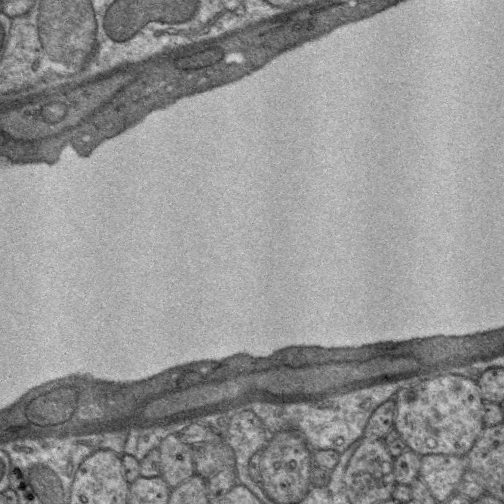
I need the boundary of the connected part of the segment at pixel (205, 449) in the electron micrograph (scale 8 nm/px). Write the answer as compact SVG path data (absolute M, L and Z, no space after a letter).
M225 440L218 444L199 443L190 447L195 474L206 481L224 469L235 468L234 451Z

